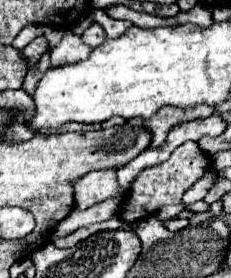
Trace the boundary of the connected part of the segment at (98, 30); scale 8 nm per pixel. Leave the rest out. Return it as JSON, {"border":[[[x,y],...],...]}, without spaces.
{"border":[[[92,23],[92,27],[84,31],[84,37],[82,37],[82,39],[84,39],[86,45],[98,47],[98,45],[106,39],[106,33],[104,33],[104,29],[102,29],[98,23]]]}

